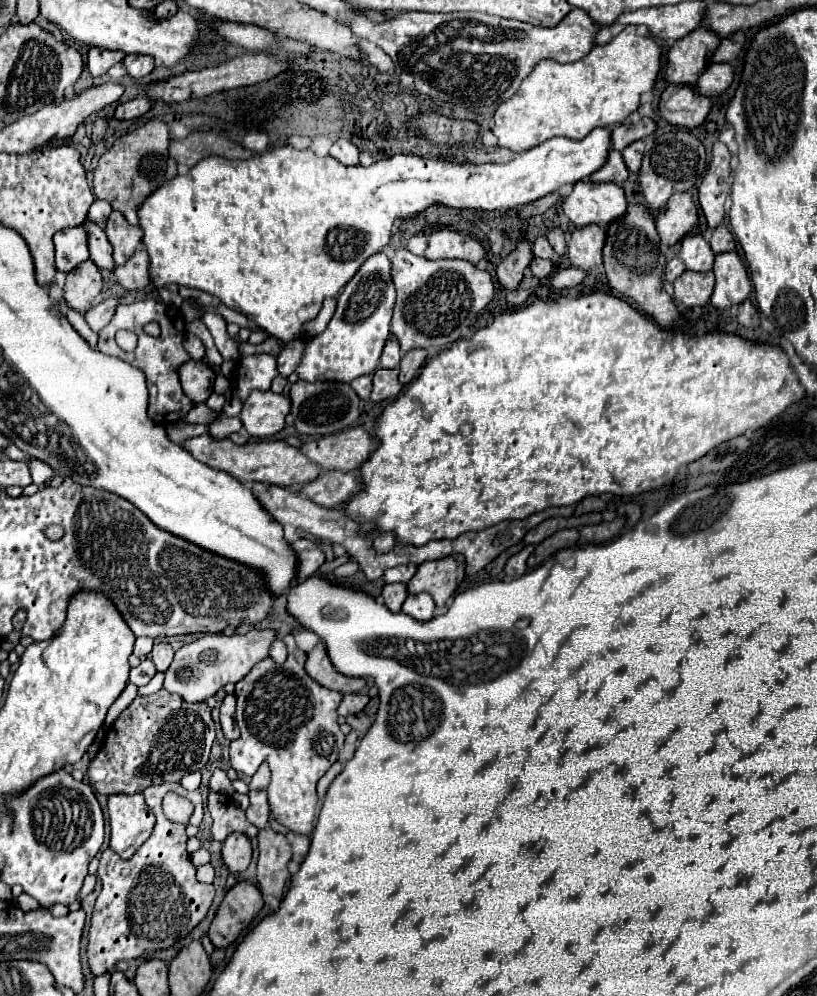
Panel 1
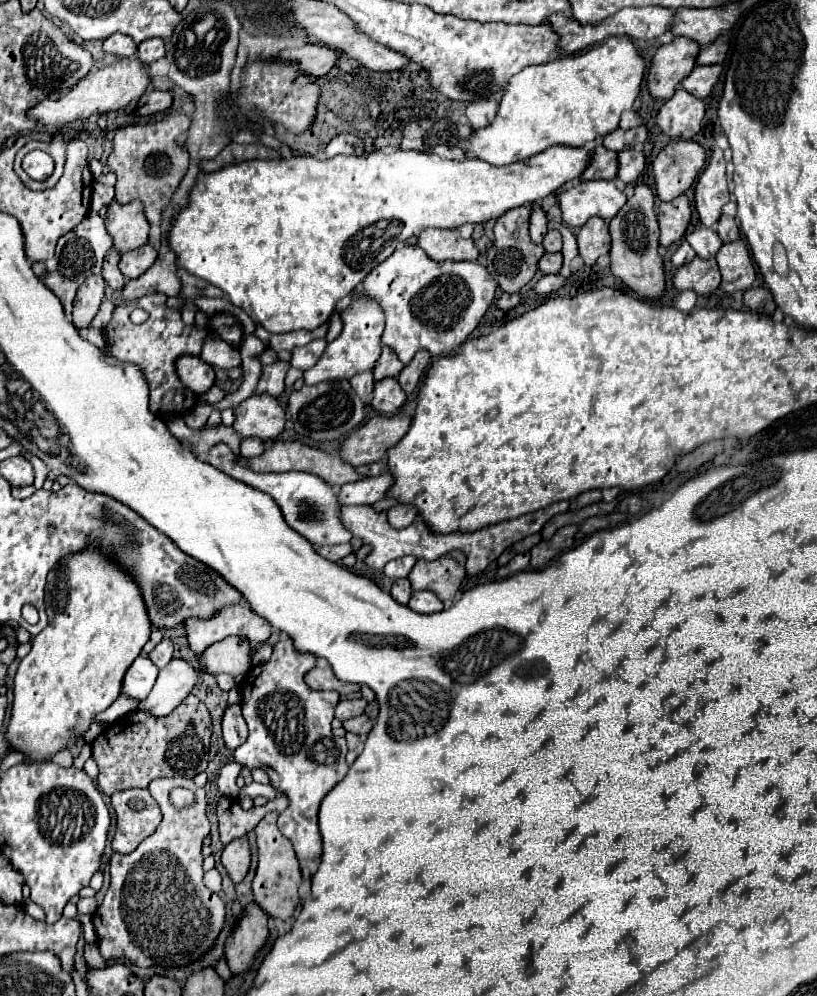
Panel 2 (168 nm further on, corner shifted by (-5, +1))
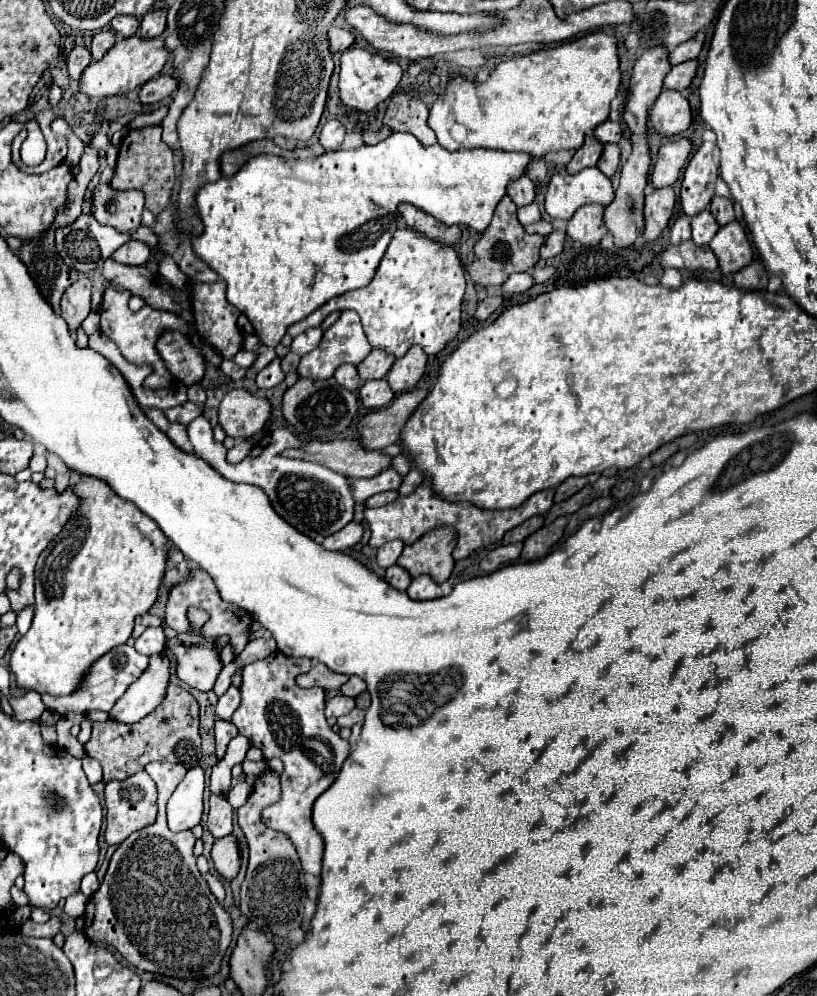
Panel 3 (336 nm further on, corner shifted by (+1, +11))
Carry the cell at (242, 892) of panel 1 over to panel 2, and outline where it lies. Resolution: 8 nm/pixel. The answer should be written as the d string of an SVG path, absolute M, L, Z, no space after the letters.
M249 903L237 919L231 937L225 941L225 959L233 973L243 973L251 967L255 953L267 941L267 913L259 905Z

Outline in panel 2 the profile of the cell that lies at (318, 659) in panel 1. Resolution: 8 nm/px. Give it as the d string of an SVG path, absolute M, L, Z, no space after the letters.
M323 665L323 667L315 667L311 669L307 675L305 675L305 683L311 687L311 689L319 689L319 691L325 691L325 689L333 689L333 691L339 691L341 695L351 695L351 693L357 693L361 687L359 685L353 685L353 683L343 683L335 677L335 673L331 673L331 665Z

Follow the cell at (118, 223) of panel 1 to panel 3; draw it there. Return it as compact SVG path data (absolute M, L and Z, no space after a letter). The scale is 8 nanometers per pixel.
M99 183L93 191L93 217L101 225L109 225L121 233L133 231L141 225L143 193L137 189L115 191L111 185Z

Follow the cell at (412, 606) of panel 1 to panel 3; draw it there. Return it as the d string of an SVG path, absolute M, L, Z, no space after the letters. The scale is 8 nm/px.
M419 575L411 581L409 589L407 589L411 599L437 599L441 597L441 587L437 583L433 583L433 579L429 575Z

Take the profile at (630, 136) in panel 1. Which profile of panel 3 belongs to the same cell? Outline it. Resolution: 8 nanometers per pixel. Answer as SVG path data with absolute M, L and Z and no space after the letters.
M613 121L601 123L601 125L593 131L593 135L595 135L603 145L605 145L605 143L619 143L619 139L623 137L621 125L619 125L619 123L613 123Z

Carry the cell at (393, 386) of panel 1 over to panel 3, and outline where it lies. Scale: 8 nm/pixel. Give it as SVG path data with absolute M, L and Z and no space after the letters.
M377 379L377 381L365 381L359 389L361 393L361 401L367 409L381 409L385 405L389 405L395 397L395 393L391 391L391 387L387 385L385 379Z

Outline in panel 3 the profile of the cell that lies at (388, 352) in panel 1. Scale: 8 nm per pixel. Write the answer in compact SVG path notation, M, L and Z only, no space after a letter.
M375 347L359 365L357 365L357 371L359 371L359 377L363 381L369 381L369 379L383 379L387 377L391 365L395 363L395 357L391 353L387 353L385 349L379 349Z

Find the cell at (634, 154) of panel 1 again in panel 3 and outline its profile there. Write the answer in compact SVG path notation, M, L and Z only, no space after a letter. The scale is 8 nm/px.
M605 145L605 147L603 147L603 155L601 155L597 167L599 167L607 177L613 177L613 173L615 173L617 167L619 167L619 145Z

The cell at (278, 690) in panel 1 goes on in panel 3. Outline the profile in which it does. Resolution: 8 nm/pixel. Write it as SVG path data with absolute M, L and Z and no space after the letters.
M279 651L247 665L243 669L241 705L233 713L231 723L251 741L251 745L263 749L265 759L279 757L283 761L285 769L281 799L265 807L261 811L261 819L267 827L283 831L293 841L303 869L319 879L323 861L323 837L311 821L311 809L315 799L333 785L351 749L349 743L329 727L323 715L325 691L321 687L301 689L295 683L297 675L307 673L309 669L309 659L287 657Z

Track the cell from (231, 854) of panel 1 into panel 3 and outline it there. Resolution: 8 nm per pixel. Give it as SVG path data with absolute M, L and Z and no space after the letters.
M227 835L219 841L215 841L211 857L213 857L215 869L221 877L233 879L239 873L241 857L239 857L239 847L237 847L237 841L233 835Z

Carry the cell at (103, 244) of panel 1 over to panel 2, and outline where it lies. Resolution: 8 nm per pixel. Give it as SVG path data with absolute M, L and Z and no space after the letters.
M111 249L111 253L107 253L107 257L105 257L105 261L103 261L103 277L105 277L105 281L113 287L113 289L121 289L123 285L125 285L125 277L121 275L121 271L119 271L119 253L115 251L115 249Z

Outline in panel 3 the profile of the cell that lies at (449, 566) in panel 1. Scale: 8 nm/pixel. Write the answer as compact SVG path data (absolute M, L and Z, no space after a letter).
M453 527L433 529L415 543L405 545L397 565L405 567L411 573L411 577L429 575L435 583L443 583L449 579L455 565L451 557L455 543L457 533L453 531Z

